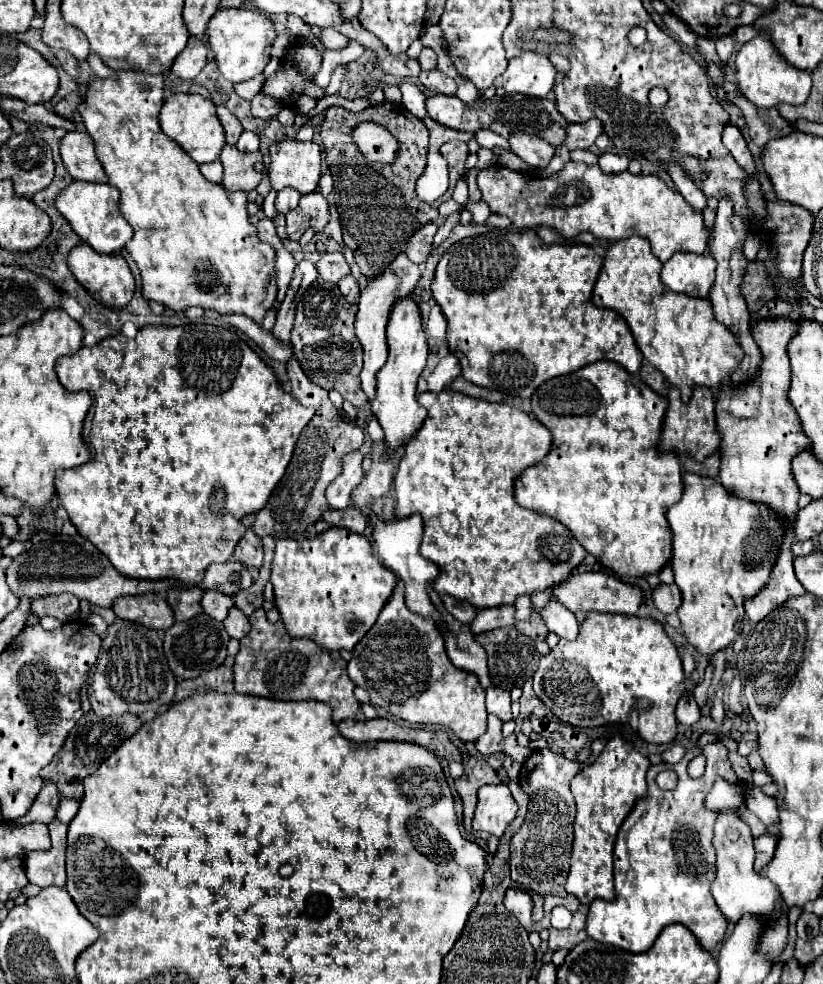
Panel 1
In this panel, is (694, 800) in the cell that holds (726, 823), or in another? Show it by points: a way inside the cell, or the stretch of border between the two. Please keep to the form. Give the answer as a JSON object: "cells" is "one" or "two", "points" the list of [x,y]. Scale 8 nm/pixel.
{"cells":"two","points":[[716,849],[713,842],[714,825],[716,824],[716,819],[721,815],[721,811],[719,809],[710,809],[705,804],[706,797],[716,782]]}

